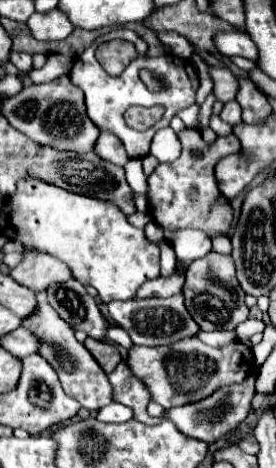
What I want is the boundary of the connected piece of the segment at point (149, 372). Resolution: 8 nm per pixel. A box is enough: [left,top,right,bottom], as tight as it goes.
[127,337,253,409]

